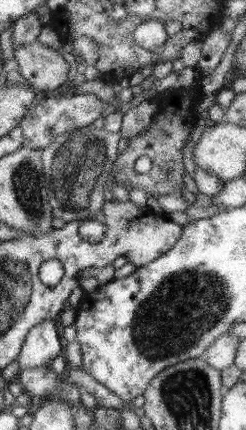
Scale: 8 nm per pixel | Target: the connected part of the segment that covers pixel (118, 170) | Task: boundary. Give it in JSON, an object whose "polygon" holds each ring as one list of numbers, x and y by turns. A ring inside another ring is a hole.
{"polygon":[[182,87,172,90,168,96,162,96,151,124,131,138,129,145,115,159,111,172,115,177,115,183,124,184,129,191,139,186,157,199,165,197,167,194,173,194,175,190,180,192,183,190,185,167,182,160,185,140,189,138,189,133,199,117,206,117,205,113,196,114,194,108,201,103,201,99,207,94,207,91,199,93,199,89,194,90,191,98,188,97,190,89,190,87],[141,156,148,156,152,160,152,169,148,173,138,173,134,169,135,161]]}

